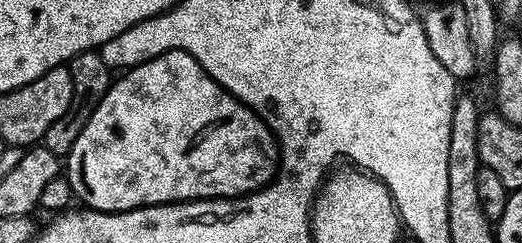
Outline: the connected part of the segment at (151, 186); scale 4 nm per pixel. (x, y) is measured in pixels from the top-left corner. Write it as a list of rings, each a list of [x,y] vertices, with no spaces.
[[[168,51],[135,69],[125,70],[119,77],[122,78],[117,78],[100,99],[84,131],[72,143],[72,151],[64,158],[64,176],[85,208],[123,213],[145,205],[242,197],[270,184],[278,174],[280,158],[274,132],[239,97],[233,97],[212,79],[192,55]]]

